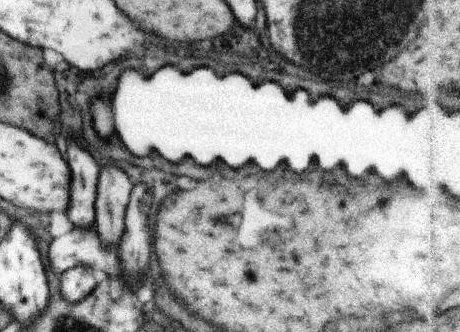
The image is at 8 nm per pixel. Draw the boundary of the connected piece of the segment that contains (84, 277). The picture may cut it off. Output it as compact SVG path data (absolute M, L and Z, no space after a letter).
M75 266L60 275L60 295L69 303L79 303L99 285L93 276L93 268Z

